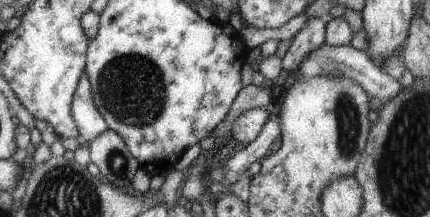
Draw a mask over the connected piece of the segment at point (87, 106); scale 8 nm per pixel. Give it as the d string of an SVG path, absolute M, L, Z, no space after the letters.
M84 71L72 94L71 114L76 127L78 127L79 135L86 142L92 140L94 136L102 131L106 131L107 125L96 107L94 107L90 84Z

